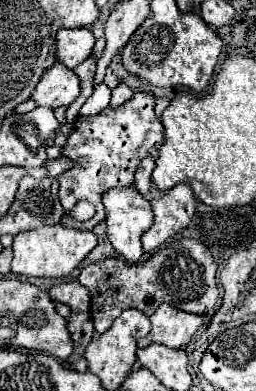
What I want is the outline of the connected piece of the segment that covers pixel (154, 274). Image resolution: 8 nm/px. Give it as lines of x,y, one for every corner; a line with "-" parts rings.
178,239
158,249
158,253
144,263
128,263
122,259
106,259
104,263
90,263
82,269
78,281
92,293
92,309
90,309
92,323
98,333
104,333
114,323
114,317
118,317
126,309
138,309
146,315
152,315
158,309
158,305
168,303
186,313
196,313
196,315
210,313
218,301
218,285
214,275
216,275
216,261
212,253
194,239

